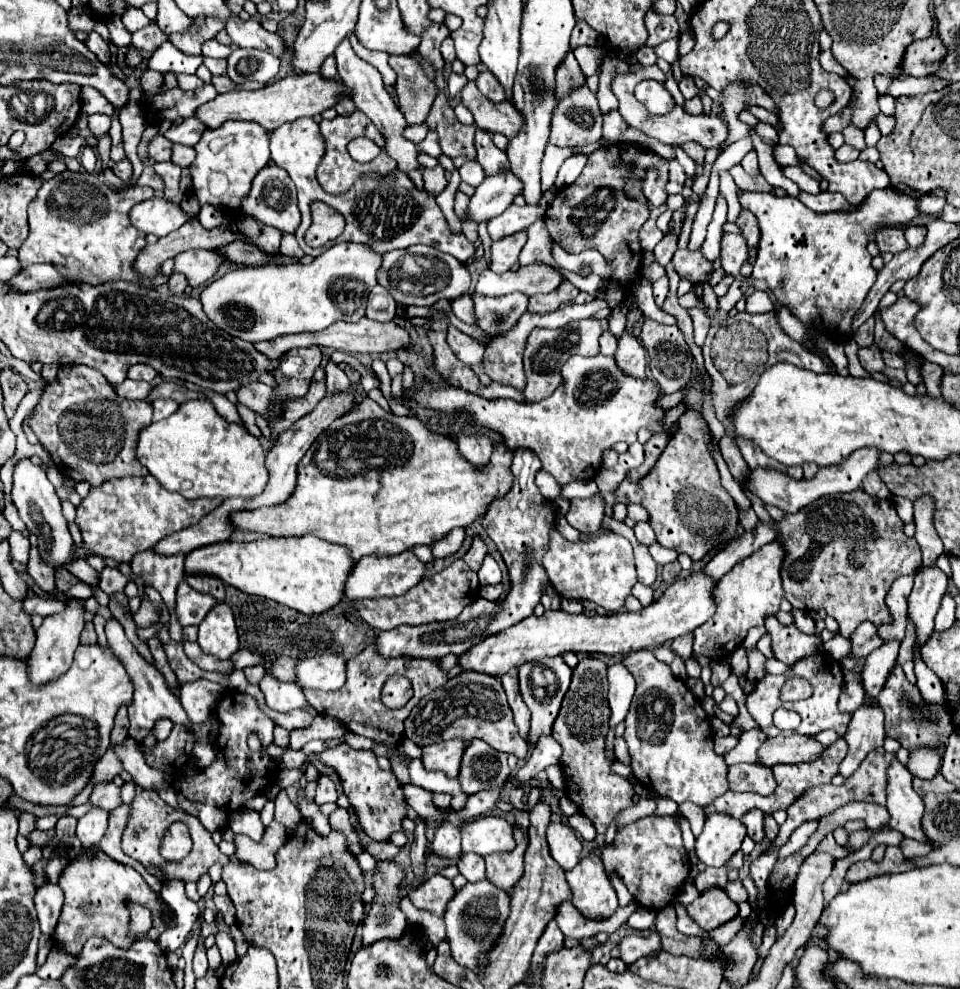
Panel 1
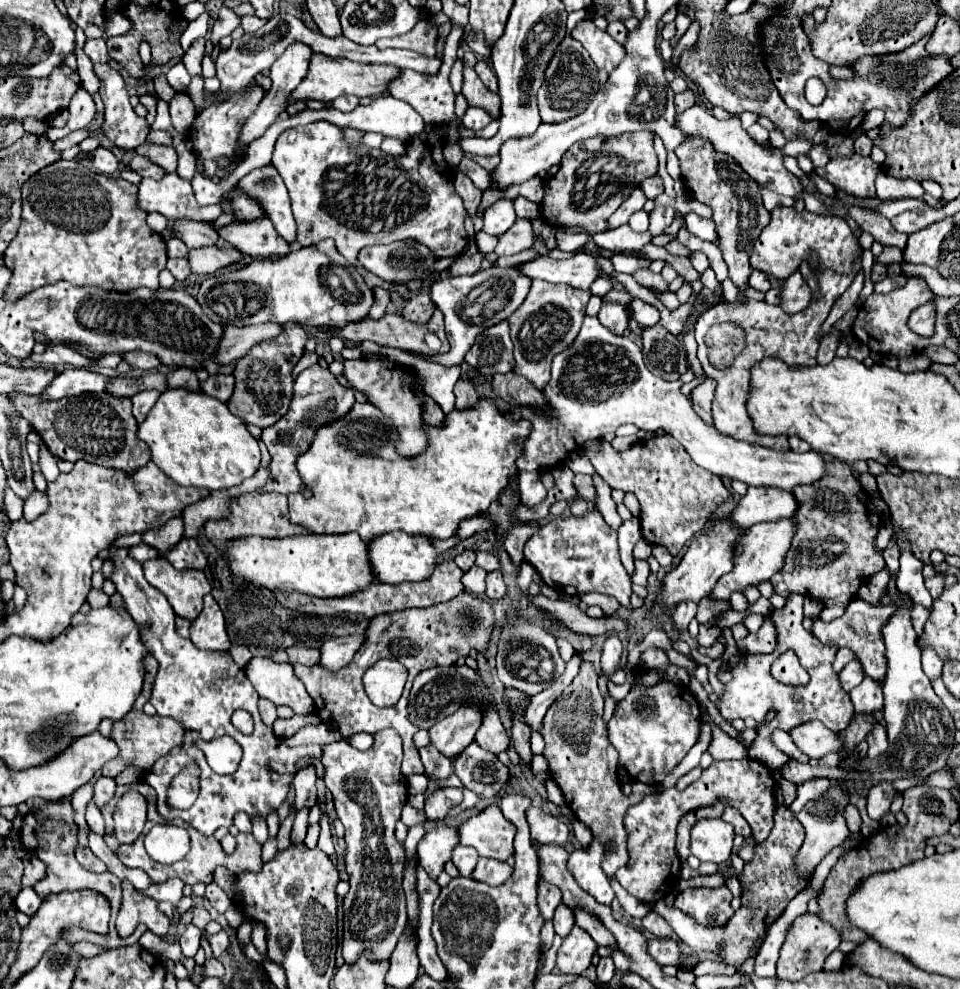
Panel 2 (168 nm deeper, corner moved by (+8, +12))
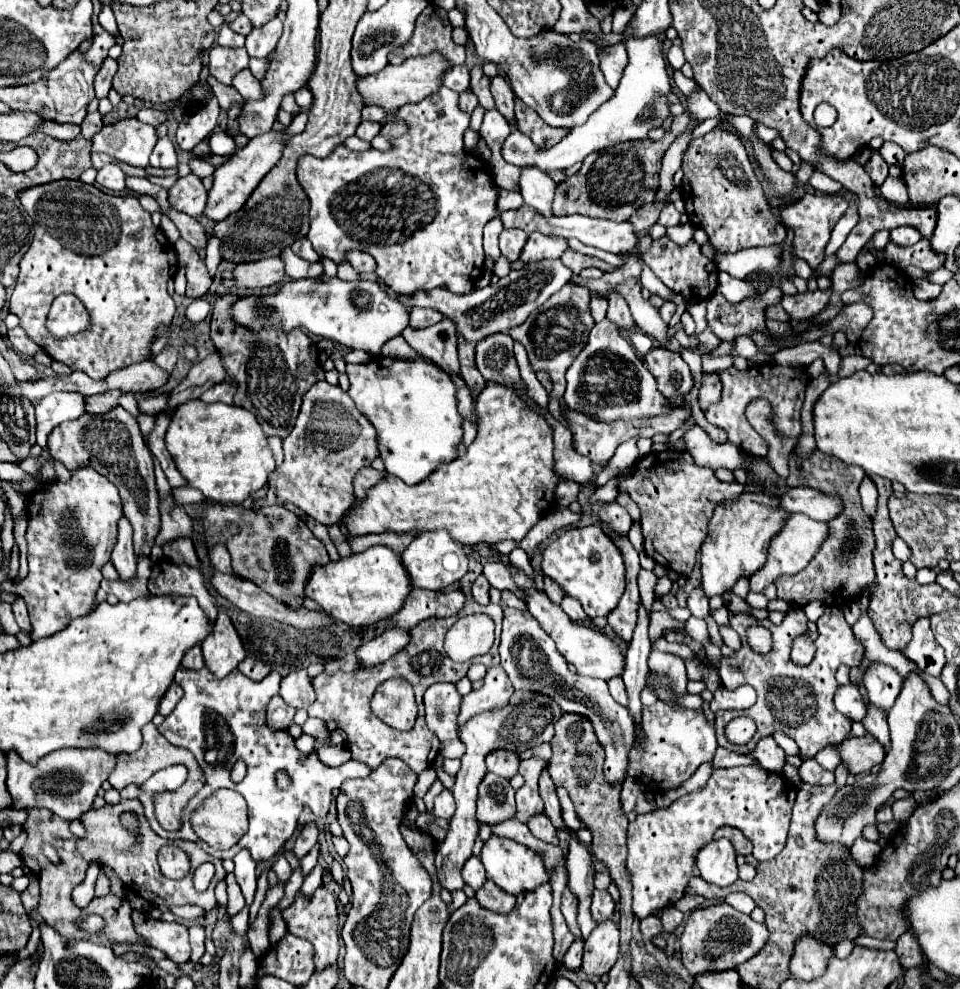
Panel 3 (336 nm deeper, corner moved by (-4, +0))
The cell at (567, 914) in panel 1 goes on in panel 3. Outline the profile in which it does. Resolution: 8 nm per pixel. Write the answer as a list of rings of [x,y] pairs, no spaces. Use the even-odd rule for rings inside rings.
[[[575,938],[575,942],[569,946],[567,954],[561,960],[561,966],[567,970],[577,970],[581,966],[581,956],[583,956],[583,938]]]

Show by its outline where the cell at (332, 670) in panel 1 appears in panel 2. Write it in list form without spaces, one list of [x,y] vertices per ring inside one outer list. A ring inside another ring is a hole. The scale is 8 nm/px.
[[[353,634],[353,636],[339,636],[339,638],[331,638],[321,646],[321,666],[337,672],[343,666],[347,666],[355,652],[361,648],[361,644],[365,642],[363,634]]]

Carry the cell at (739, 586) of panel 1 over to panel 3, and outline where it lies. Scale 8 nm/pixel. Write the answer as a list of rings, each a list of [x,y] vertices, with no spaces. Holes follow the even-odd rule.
[[[793,514],[793,518],[789,518],[785,522],[781,532],[777,532],[773,536],[765,566],[757,574],[753,574],[753,578],[749,578],[751,590],[753,592],[763,592],[765,586],[773,584],[777,578],[801,572],[809,564],[813,554],[817,552],[817,546],[821,546],[821,542],[825,540],[825,534],[827,534],[827,524],[825,522],[813,522],[811,518],[805,518],[803,514]]]

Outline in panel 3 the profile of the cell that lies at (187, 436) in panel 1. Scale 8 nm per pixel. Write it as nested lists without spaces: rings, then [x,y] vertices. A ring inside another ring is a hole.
[[[189,400],[177,406],[165,444],[187,484],[201,490],[213,502],[243,504],[267,484],[275,470],[273,454],[257,418],[247,410],[223,402],[207,404],[203,400]]]

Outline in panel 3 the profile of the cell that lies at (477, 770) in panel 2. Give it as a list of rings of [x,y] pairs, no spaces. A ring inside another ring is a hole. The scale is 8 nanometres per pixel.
[[[487,772],[479,784],[477,820],[487,824],[499,824],[515,814],[515,790],[507,778]]]

